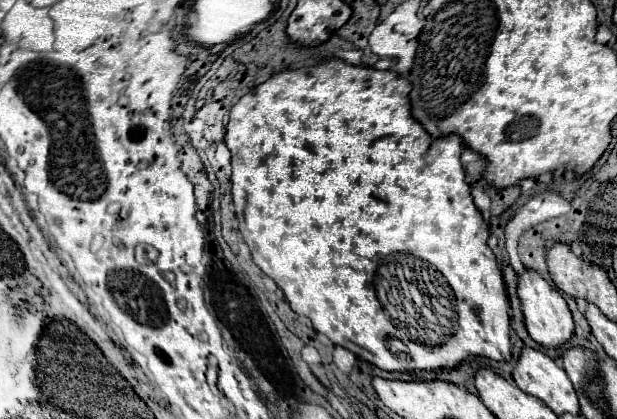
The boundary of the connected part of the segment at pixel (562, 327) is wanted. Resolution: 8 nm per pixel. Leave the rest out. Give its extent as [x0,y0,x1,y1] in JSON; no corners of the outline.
[518,270,574,348]

